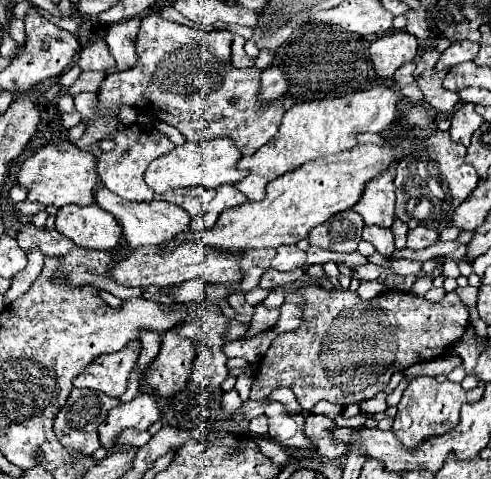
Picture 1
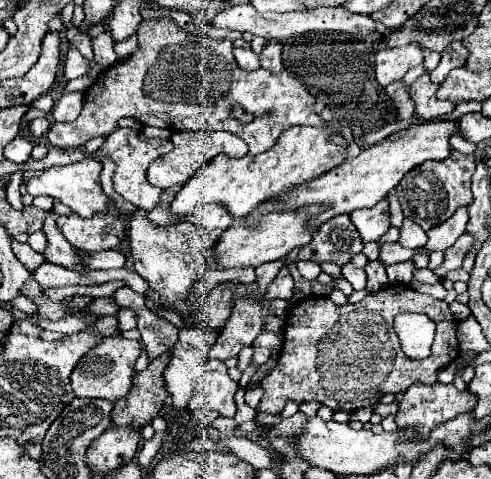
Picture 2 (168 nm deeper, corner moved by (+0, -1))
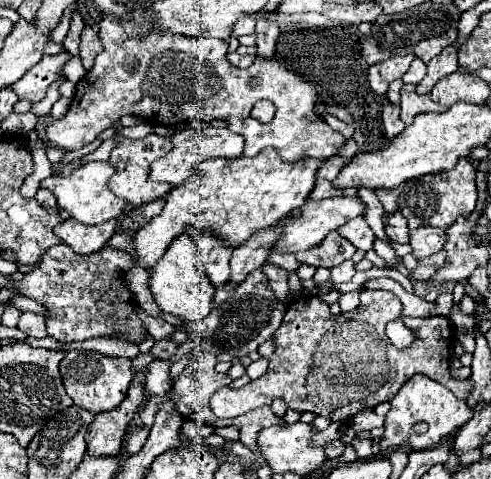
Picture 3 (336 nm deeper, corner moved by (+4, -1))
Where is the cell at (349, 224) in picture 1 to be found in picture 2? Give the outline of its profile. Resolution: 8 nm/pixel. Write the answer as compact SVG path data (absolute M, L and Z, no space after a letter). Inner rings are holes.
M336 215L322 223L314 233L312 243L300 249L300 261L314 263L336 263L338 267L346 265L356 253L364 249L364 243L352 225L348 215Z

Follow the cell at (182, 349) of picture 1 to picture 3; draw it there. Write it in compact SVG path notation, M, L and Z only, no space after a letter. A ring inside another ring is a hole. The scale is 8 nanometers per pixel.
M144 369L134 375L126 399L116 409L98 413L96 419L90 423L86 431L88 453L116 455L120 451L126 429L134 421L134 415L142 411L142 403L146 401L146 387L144 387L146 373L148 371Z

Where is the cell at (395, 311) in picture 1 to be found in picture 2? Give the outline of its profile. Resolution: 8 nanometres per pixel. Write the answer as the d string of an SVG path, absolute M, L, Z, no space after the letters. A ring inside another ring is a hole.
M390 285L390 293L378 291L366 295L366 299L356 305L346 303L342 307L334 305L328 297L306 297L288 312L278 367L262 379L260 385L264 389L264 397L256 411L280 415L288 401L316 401L326 405L322 371L318 371L318 367L326 367L326 363L334 363L334 359L354 359L354 371L362 371L362 375L358 375L358 399L338 399L338 411L356 411L378 403L378 399L386 393L404 393L414 379L422 379L422 383L432 385L438 381L438 371L460 353L456 329L458 321L452 317L444 301L418 293L410 287ZM398 313L424 313L436 323L436 341L432 343L430 357L410 361L402 353L400 341L392 327Z

